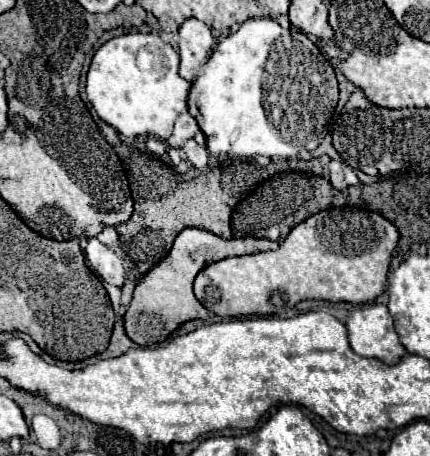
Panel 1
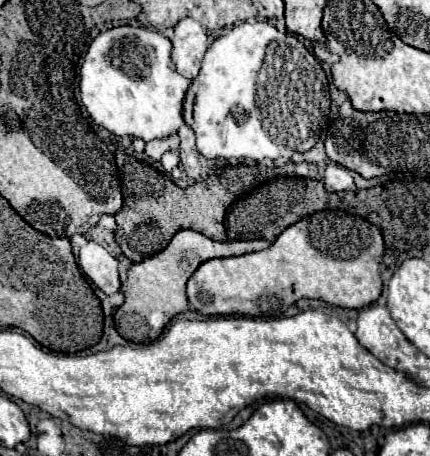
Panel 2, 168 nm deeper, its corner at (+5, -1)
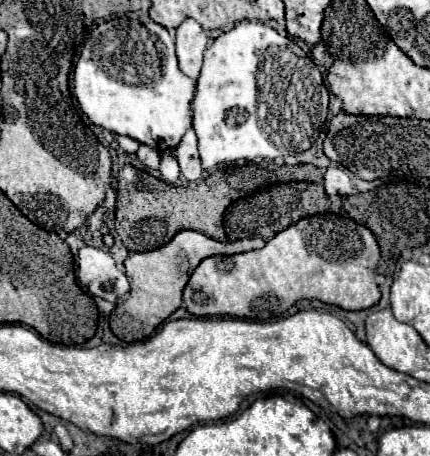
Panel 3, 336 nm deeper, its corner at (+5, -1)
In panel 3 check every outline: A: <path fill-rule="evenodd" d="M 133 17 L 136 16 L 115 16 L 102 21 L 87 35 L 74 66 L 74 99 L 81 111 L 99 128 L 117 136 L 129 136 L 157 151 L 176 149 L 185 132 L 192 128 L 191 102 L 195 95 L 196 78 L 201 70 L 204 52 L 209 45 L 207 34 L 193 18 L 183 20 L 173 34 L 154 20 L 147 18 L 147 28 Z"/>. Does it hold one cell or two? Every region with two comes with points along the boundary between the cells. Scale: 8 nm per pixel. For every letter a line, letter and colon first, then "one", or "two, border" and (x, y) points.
A: two, border (174, 34), (173, 41), (175, 44), (177, 66), (195, 80)

